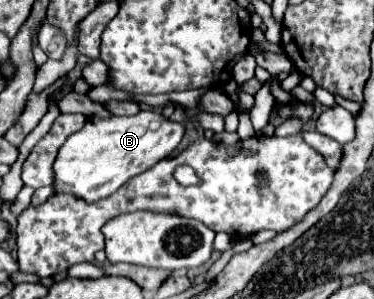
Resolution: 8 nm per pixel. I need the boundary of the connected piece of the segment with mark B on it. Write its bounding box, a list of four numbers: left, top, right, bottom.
[55,110,185,202]

